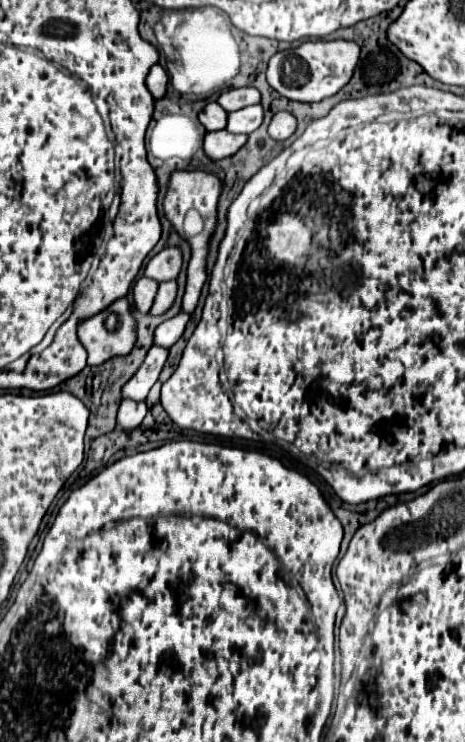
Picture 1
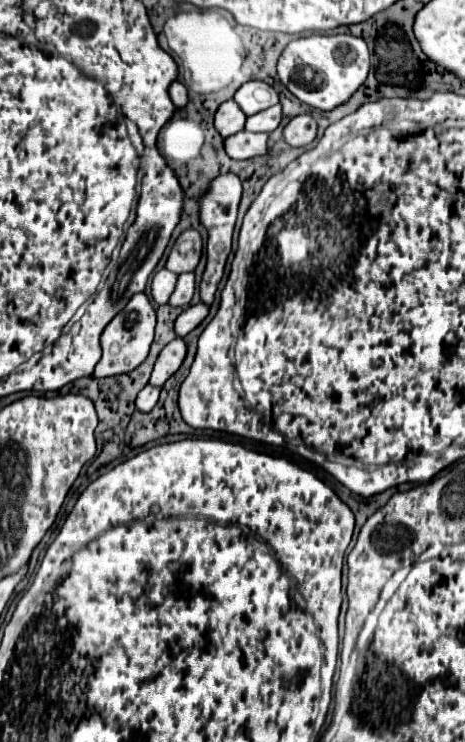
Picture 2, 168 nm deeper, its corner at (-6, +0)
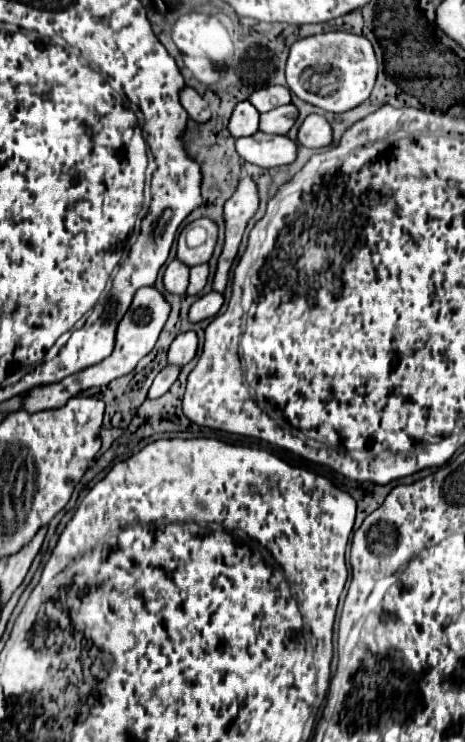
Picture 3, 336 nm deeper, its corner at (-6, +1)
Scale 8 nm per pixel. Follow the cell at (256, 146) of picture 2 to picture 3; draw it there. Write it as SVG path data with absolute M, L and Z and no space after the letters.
M257 132L235 142L239 156L261 168L277 168L295 162L297 144L287 136L273 136Z

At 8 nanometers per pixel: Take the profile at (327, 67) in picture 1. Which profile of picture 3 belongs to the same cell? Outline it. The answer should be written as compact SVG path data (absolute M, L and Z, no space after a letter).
M325 32L301 38L291 46L287 60L287 86L301 100L323 108L325 112L337 114L363 104L371 96L377 72L379 64L373 46L365 36L349 32Z

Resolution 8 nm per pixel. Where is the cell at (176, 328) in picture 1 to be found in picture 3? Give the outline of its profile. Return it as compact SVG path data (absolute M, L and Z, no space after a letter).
M211 290L209 294L201 296L189 310L189 316L191 316L191 322L201 322L205 318L213 318L219 308L223 306L223 294L221 292L215 292Z

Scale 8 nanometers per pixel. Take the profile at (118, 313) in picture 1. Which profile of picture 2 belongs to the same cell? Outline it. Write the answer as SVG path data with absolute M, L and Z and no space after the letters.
M137 293L131 297L131 301L125 305L123 311L119 311L111 323L101 333L101 349L103 355L95 367L93 377L109 377L109 375L121 375L127 371L133 371L141 365L141 361L147 357L149 347L153 343L153 331L155 331L155 311L149 303L149 297L145 293Z

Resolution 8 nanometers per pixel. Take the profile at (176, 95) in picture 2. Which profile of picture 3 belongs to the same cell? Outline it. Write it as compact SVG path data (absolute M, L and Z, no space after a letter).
M183 88L183 92L181 92L181 104L187 110L187 114L195 122L199 122L199 124L209 122L213 118L213 110L211 110L209 102L203 100L193 88Z

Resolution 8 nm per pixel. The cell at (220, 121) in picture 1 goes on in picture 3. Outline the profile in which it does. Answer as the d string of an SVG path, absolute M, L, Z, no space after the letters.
M239 102L229 120L229 132L235 138L253 136L259 130L259 112L251 102Z

